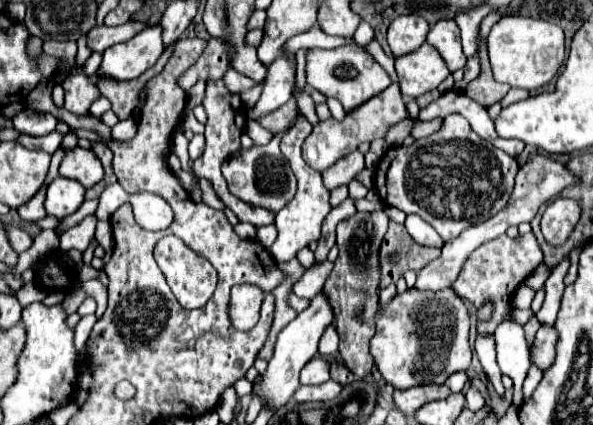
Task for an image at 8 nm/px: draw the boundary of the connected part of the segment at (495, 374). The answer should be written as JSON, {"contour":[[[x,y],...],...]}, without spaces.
{"contour":[[[477,335],[475,339],[475,353],[483,365],[483,371],[489,379],[489,383],[493,385],[495,393],[499,397],[505,397],[505,387],[501,383],[501,371],[497,365],[497,351],[495,351],[495,337],[493,335]]]}

